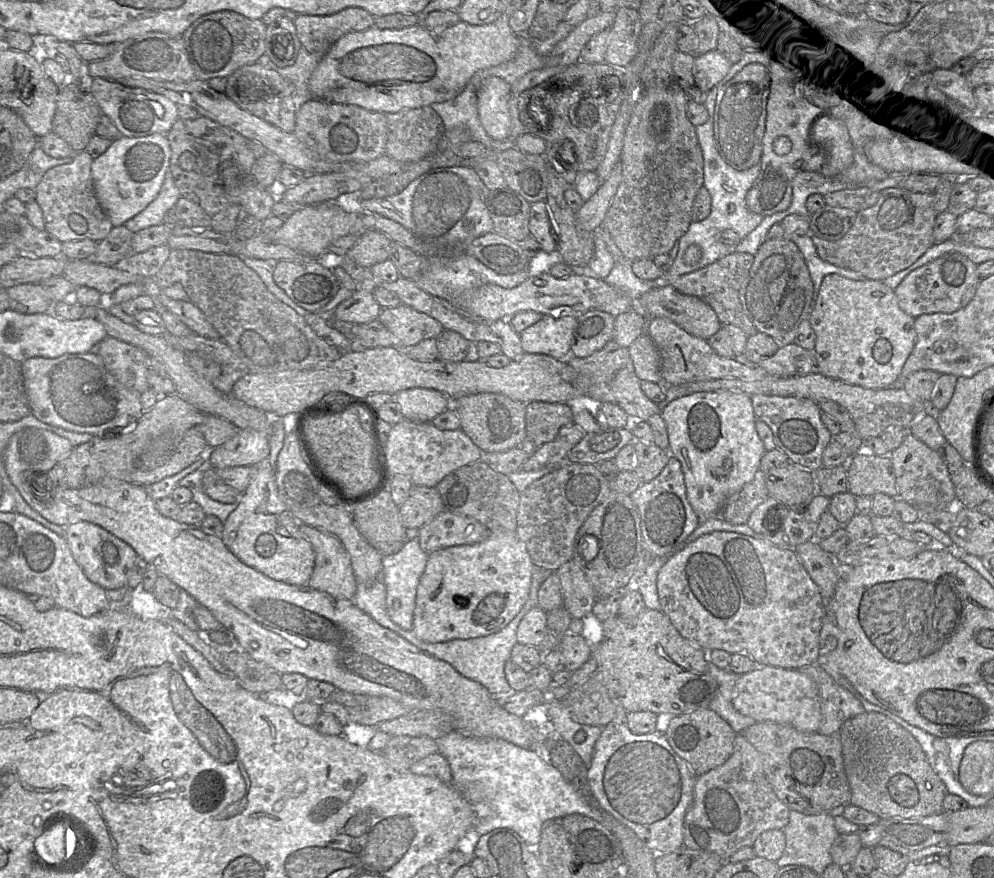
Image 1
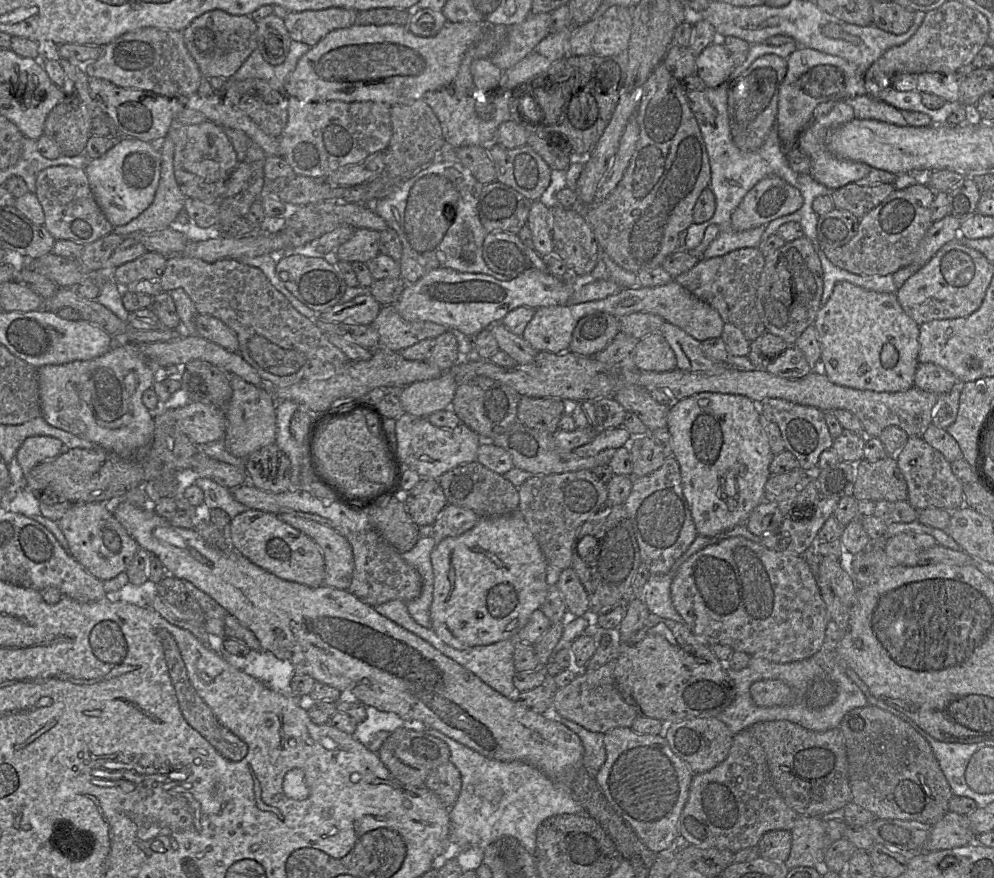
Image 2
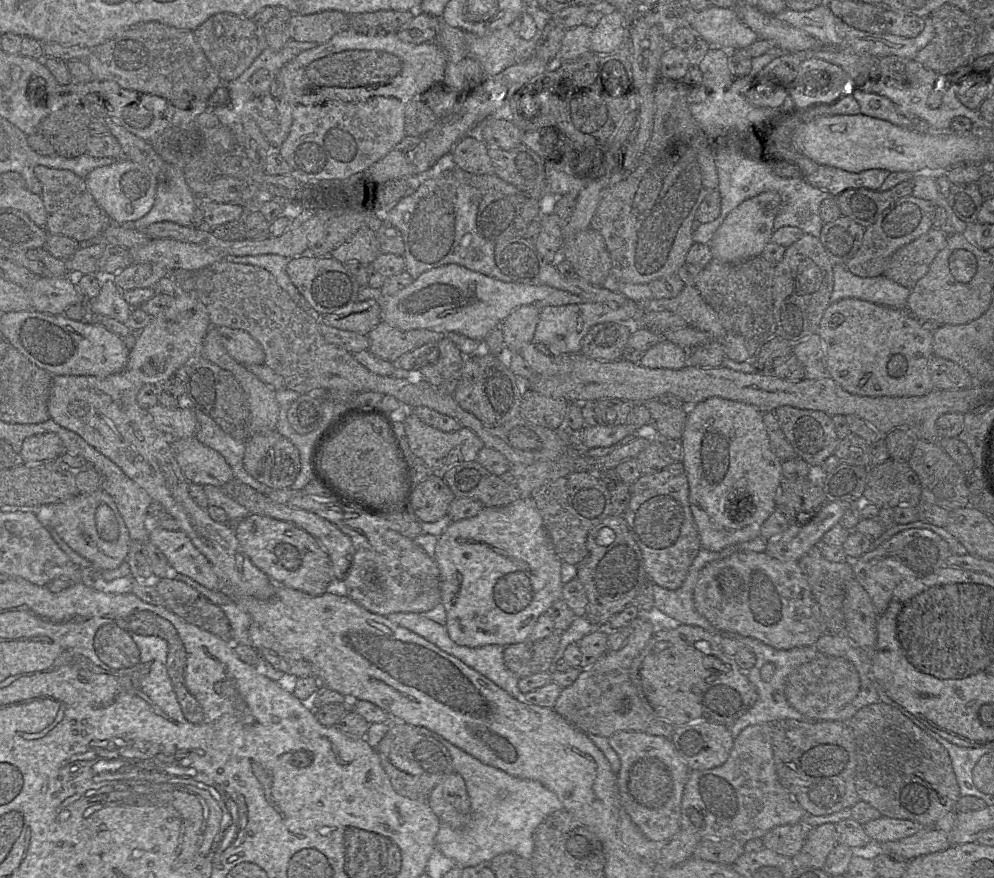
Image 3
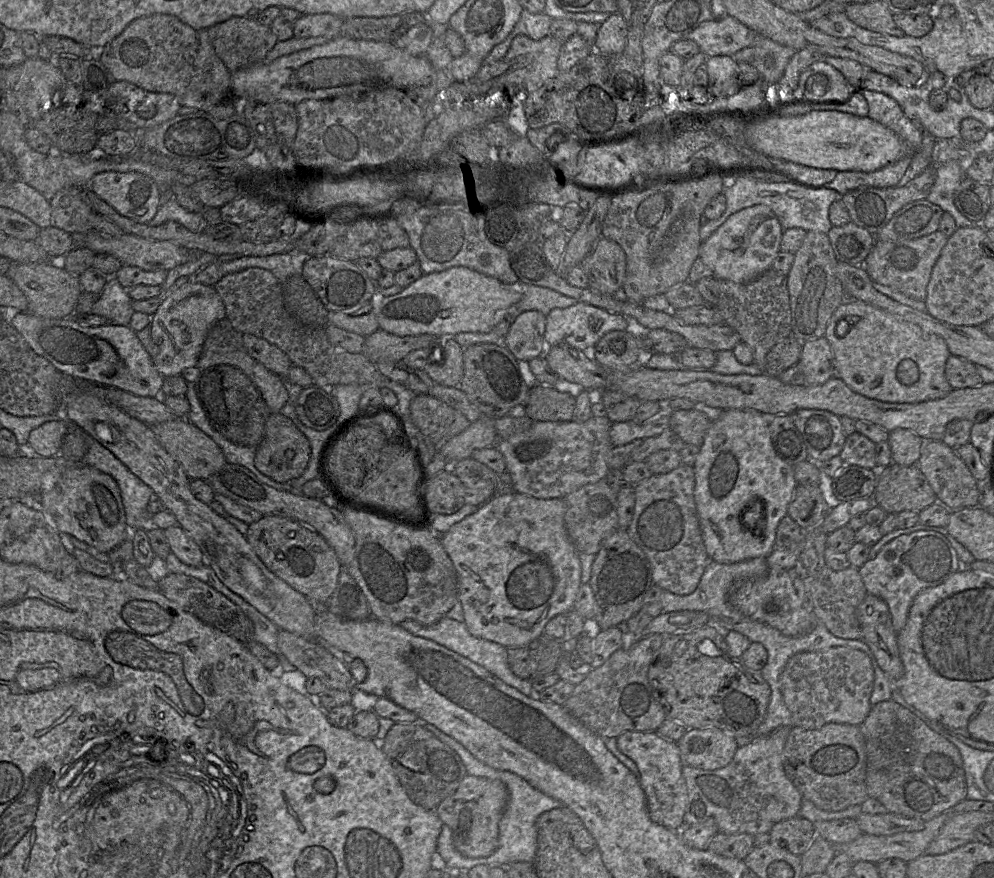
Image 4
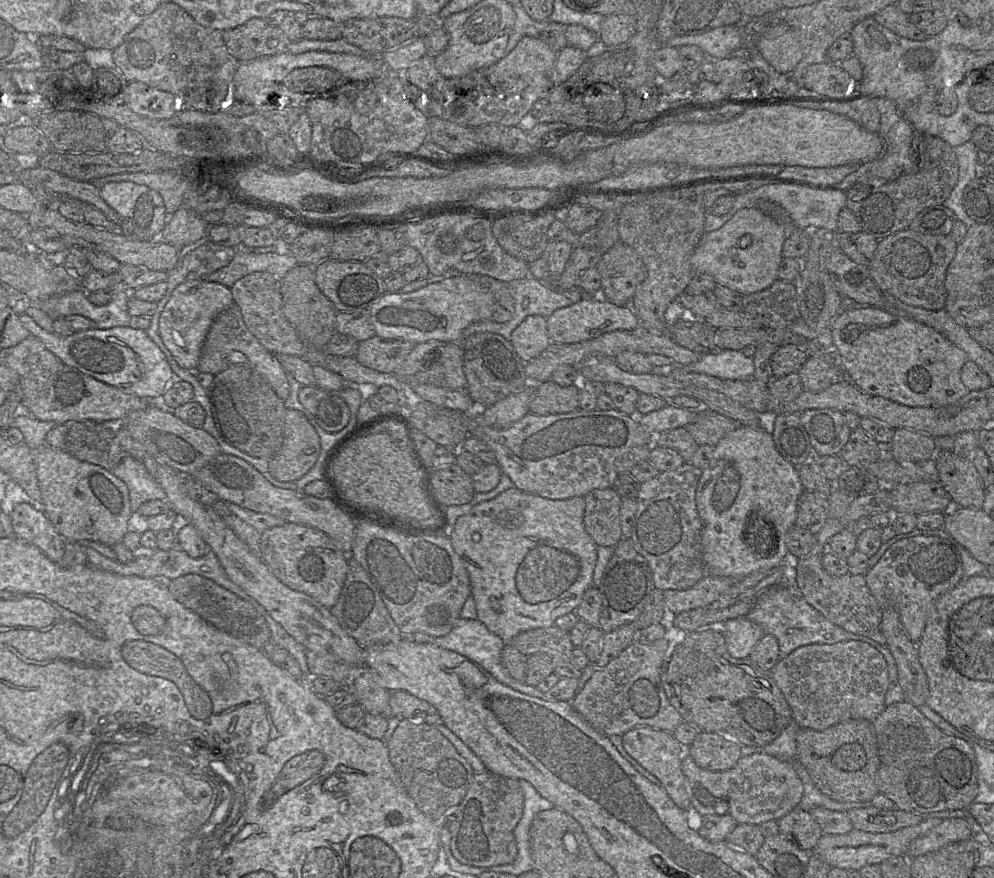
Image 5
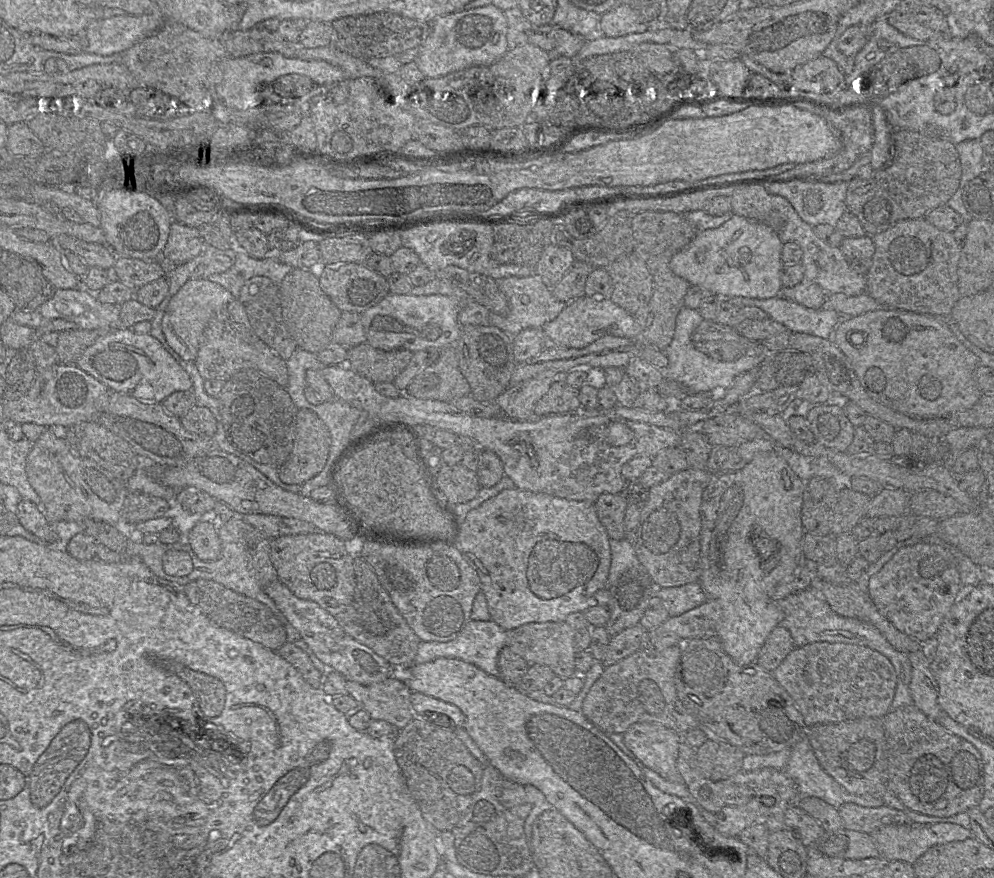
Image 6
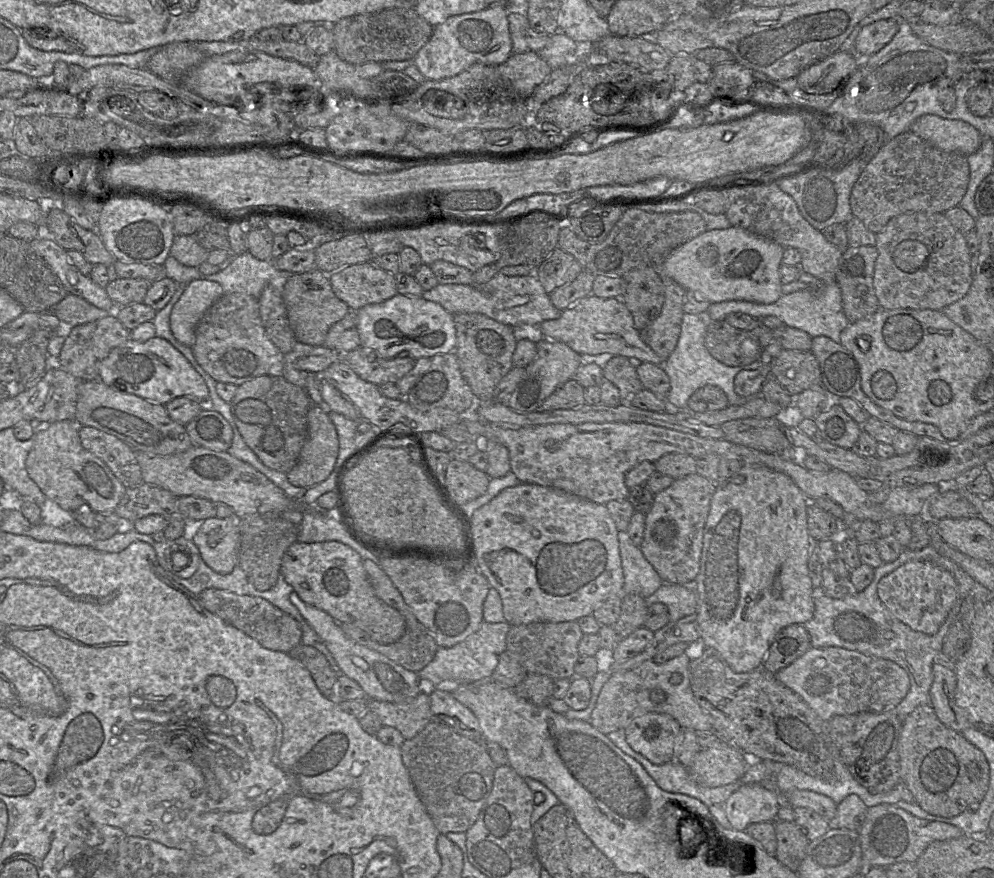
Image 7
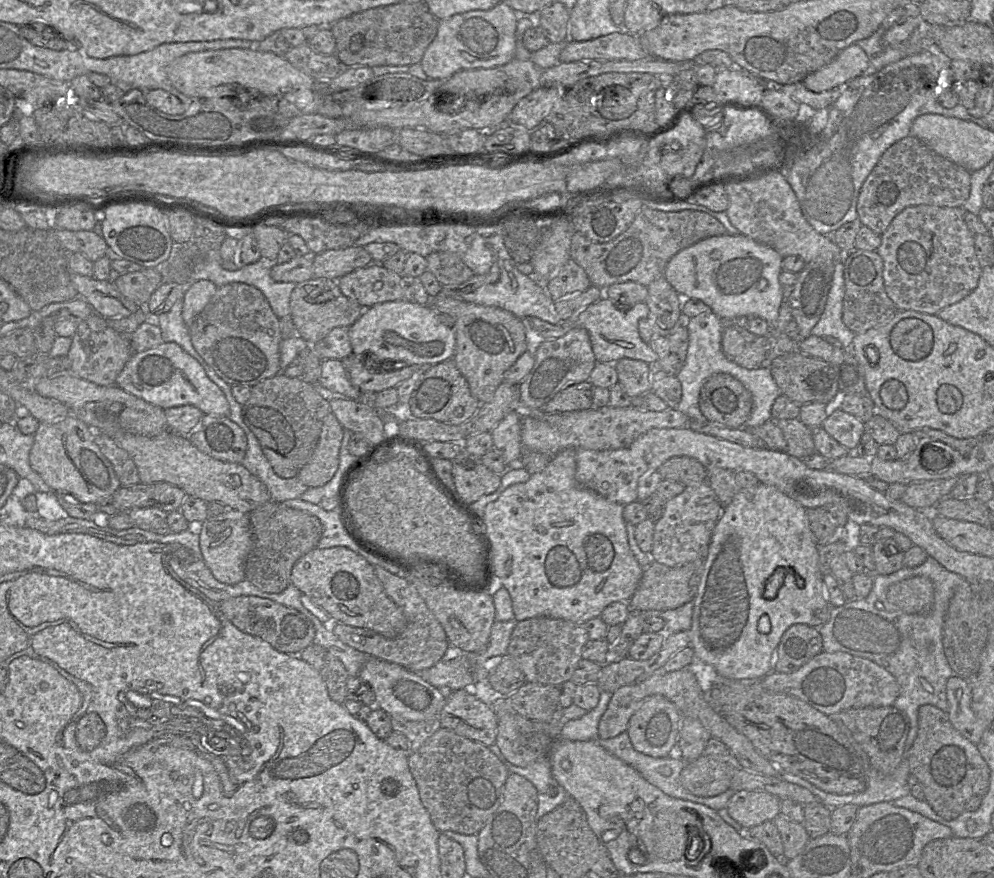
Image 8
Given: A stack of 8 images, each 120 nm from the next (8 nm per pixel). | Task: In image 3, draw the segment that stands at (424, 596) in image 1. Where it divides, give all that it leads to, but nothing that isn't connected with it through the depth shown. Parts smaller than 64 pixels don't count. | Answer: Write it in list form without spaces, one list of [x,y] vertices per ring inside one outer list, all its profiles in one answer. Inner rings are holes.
[[[520,497],[516,501],[502,507],[483,507],[474,517],[452,521],[442,535],[438,537],[434,560],[440,574],[441,604],[443,604],[446,611],[445,627],[451,640],[460,646],[475,648],[484,645],[498,644],[506,647],[514,643],[527,642],[538,617],[546,613],[554,601],[562,598],[562,561],[555,553],[551,539],[544,527],[541,514],[535,501],[531,497]]]

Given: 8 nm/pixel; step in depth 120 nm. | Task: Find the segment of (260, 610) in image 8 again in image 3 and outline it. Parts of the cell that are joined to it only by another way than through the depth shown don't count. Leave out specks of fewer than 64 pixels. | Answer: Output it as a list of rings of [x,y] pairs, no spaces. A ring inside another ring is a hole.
[[[167,577],[153,581],[168,610],[186,622],[211,632],[225,641],[230,641],[229,620],[217,605],[182,581]]]

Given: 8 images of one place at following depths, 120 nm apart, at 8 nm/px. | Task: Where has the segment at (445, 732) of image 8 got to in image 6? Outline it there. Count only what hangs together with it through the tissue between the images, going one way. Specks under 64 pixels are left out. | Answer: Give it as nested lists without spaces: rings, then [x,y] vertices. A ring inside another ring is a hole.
[[[414,718],[399,731],[395,739],[394,755],[423,818],[439,831],[451,831],[464,816],[479,791],[485,766],[470,753],[454,730],[419,718]]]

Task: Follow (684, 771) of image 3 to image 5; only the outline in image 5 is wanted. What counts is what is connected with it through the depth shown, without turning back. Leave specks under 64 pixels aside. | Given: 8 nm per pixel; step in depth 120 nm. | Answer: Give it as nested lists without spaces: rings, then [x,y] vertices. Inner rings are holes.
[[[639,726],[624,733],[622,742],[626,752],[659,780],[660,785],[679,808],[687,809],[690,806],[687,780],[682,772],[686,748],[675,739],[672,733],[649,726]]]

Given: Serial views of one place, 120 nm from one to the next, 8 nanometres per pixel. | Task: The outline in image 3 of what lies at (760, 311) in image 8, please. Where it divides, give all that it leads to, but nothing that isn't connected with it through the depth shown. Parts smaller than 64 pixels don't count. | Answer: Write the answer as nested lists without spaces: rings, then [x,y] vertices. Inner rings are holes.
[[[765,191],[744,200],[726,216],[709,243],[713,259],[723,263],[739,263],[760,256],[771,241],[774,219],[781,207],[782,199],[776,191]]]

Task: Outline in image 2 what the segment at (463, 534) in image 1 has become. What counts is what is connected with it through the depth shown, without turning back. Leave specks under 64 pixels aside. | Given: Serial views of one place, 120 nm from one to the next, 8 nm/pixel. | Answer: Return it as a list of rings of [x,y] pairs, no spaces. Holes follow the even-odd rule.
[[[448,504],[433,523],[433,538],[436,543],[447,538],[459,536],[473,528],[479,516],[470,509]]]

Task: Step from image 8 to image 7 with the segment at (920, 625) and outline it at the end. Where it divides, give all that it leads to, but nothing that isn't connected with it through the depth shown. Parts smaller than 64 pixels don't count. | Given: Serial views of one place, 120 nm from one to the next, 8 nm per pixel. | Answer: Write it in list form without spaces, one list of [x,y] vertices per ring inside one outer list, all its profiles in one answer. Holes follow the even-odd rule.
[[[931,545],[920,550],[904,549],[895,561],[883,563],[874,569],[873,580],[863,591],[852,591],[841,599],[814,591],[814,615],[811,620],[802,624],[810,635],[812,648],[840,647],[890,660],[900,666],[907,673],[910,681],[908,693],[894,708],[894,712],[901,721],[918,706],[930,704],[930,688],[934,679],[933,666],[942,659],[943,641],[952,625],[944,621],[934,635],[914,631],[895,618],[879,599],[877,594],[879,581],[899,566],[913,560],[929,561],[949,571],[957,584],[959,603],[978,586],[975,580],[955,562],[940,555]]]

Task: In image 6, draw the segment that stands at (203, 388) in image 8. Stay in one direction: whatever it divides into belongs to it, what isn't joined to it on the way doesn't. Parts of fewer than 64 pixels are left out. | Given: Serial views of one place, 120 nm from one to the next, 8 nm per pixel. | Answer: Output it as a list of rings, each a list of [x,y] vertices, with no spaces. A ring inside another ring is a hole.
[[[130,328],[110,331],[88,347],[76,366],[103,383],[113,392],[122,393],[144,402],[161,403],[174,392],[192,389],[187,372],[149,334],[137,334]]]

